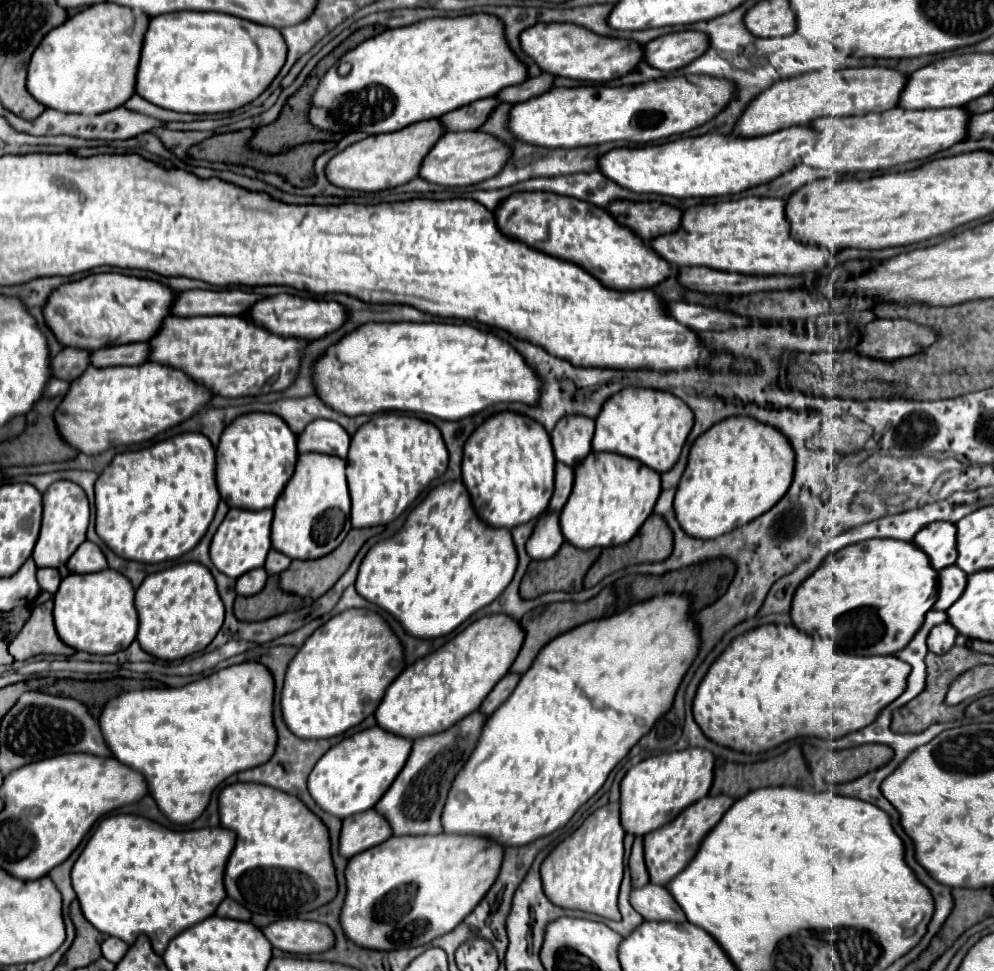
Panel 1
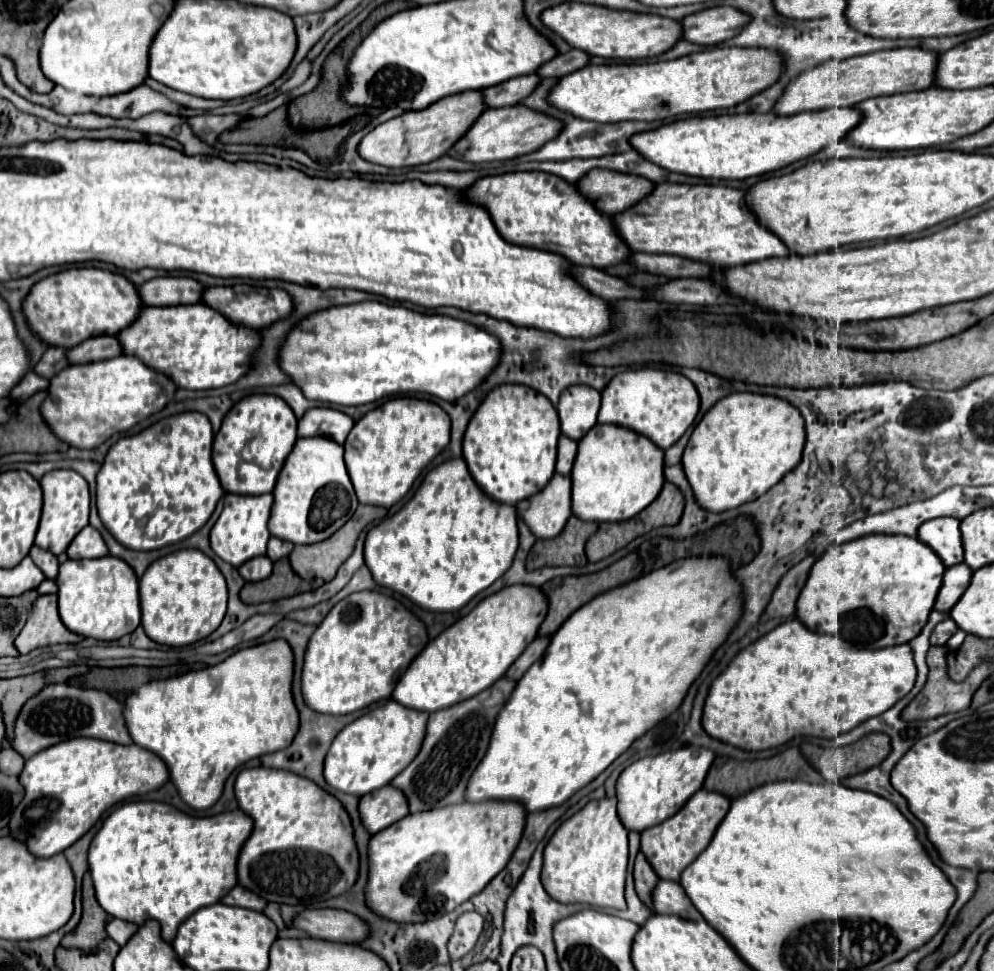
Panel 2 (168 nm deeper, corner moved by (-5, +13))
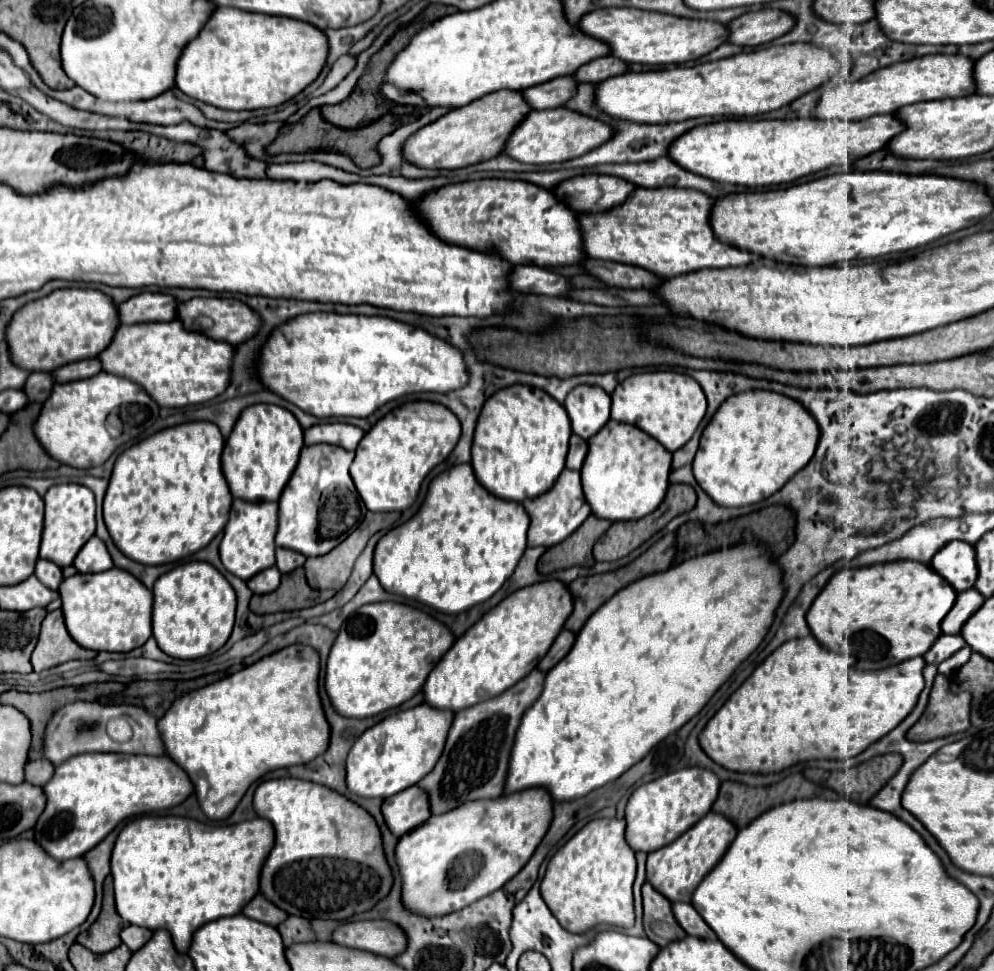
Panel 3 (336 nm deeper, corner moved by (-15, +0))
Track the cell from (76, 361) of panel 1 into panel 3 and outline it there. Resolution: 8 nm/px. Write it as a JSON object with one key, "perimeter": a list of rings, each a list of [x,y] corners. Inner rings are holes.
{"perimeter":[[[31,372],[23,390],[31,402],[45,402],[51,394],[53,384],[55,384],[55,380],[53,380],[51,372]]]}

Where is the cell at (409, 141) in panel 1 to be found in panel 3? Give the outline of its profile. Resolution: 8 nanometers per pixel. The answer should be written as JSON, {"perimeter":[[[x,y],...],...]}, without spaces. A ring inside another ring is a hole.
{"perimeter":[[[499,90],[495,94],[487,94],[483,100],[475,100],[467,104],[467,108],[455,108],[439,120],[413,132],[403,142],[403,158],[417,168],[431,170],[455,170],[491,160],[503,150],[509,132],[523,120],[529,110],[531,108],[523,100],[521,92]]]}

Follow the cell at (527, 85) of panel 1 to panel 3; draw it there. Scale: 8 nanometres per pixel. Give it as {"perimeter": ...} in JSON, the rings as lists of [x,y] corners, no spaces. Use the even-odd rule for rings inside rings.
{"perimeter":[[[603,56],[603,58],[595,58],[587,64],[583,64],[583,68],[579,68],[573,78],[575,82],[591,82],[591,84],[599,84],[607,78],[619,76],[627,70],[627,64],[623,64],[623,60],[615,60],[613,56]]]}

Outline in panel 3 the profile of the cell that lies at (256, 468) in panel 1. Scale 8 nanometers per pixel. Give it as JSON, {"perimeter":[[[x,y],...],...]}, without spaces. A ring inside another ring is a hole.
{"perimeter":[[[255,404],[241,412],[231,436],[225,442],[221,466],[233,498],[259,502],[279,500],[289,482],[303,448],[303,428],[291,412],[275,404]]]}

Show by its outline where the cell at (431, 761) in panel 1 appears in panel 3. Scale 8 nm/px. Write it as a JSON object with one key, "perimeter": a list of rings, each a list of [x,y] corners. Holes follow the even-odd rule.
{"perimeter":[[[533,670],[527,678],[511,686],[509,692],[503,692],[501,696],[485,700],[483,704],[475,704],[475,708],[465,708],[463,712],[455,714],[439,762],[417,784],[429,796],[431,814],[445,814],[465,802],[481,798],[499,798],[499,794],[503,792],[503,780],[507,776],[509,752],[513,746],[515,730],[521,722],[523,712],[541,694],[543,680],[545,674]]]}

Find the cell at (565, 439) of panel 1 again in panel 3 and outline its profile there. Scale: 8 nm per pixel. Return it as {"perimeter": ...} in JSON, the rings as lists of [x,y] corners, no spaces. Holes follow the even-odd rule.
{"perimeter":[[[577,386],[565,400],[565,410],[571,418],[571,428],[583,440],[589,440],[609,422],[611,398],[603,388]]]}

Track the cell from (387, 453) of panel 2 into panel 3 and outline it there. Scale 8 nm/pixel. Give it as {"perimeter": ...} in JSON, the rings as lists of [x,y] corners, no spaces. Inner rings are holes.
{"perimeter":[[[407,402],[383,416],[359,442],[351,478],[371,512],[403,512],[419,494],[425,476],[441,464],[461,438],[457,416],[435,402]]]}

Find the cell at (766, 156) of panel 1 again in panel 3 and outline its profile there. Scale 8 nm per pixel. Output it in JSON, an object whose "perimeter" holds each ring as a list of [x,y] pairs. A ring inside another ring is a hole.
{"perimeter":[[[879,114],[865,118],[861,122],[845,122],[845,120],[815,120],[815,118],[797,118],[797,120],[721,120],[713,124],[695,126],[685,132],[677,140],[671,142],[667,156],[675,160],[683,170],[693,172],[697,176],[721,182],[721,184],[737,184],[747,188],[771,186],[771,184],[787,184],[801,176],[815,174],[835,164],[851,164],[861,156],[881,150],[897,132],[903,130],[903,124],[893,114]]]}

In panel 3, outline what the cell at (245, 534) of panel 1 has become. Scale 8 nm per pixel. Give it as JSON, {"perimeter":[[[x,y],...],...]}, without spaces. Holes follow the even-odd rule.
{"perimeter":[[[233,500],[231,518],[225,526],[219,546],[223,566],[241,580],[249,580],[265,568],[275,566],[275,532],[277,532],[277,502],[245,502]]]}

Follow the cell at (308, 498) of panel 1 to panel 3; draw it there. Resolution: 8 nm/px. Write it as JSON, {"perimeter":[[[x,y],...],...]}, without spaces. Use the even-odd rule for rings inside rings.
{"perimeter":[[[317,444],[317,446],[303,448],[301,460],[291,480],[287,482],[287,488],[279,498],[279,530],[275,536],[277,546],[291,548],[295,552],[301,552],[303,556],[323,556],[331,552],[335,546],[339,546],[359,526],[361,500],[349,476],[349,466],[353,458],[355,458],[355,452],[349,452],[339,446],[331,446],[331,444]]]}

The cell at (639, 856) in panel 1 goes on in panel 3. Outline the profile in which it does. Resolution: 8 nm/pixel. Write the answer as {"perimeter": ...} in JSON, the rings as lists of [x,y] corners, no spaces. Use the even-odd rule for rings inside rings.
{"perimeter":[[[649,882],[643,884],[643,910],[645,910],[643,924],[647,938],[653,940],[657,946],[663,948],[673,940],[687,936],[685,930],[673,918],[671,902],[661,892],[651,888]]]}

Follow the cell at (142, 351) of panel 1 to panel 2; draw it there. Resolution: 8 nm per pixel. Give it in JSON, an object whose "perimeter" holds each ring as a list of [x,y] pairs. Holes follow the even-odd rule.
{"perimeter":[[[103,335],[103,337],[91,337],[67,351],[69,363],[93,363],[103,359],[113,359],[121,355],[121,345],[115,337]]]}

